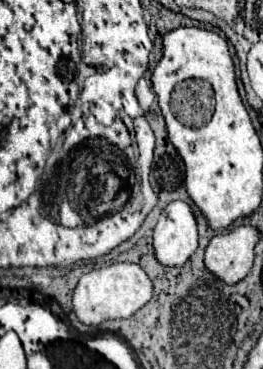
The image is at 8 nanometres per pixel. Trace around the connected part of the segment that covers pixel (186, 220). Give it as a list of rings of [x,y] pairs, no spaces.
[[[177,200],[163,208],[153,228],[153,254],[163,266],[183,266],[197,250],[197,222],[189,204]]]

